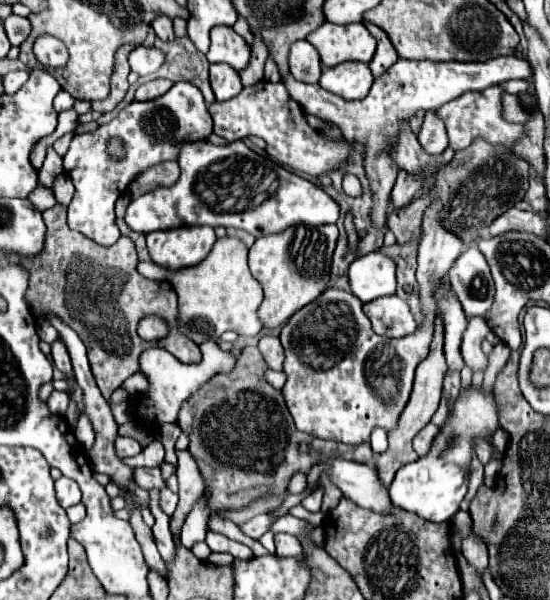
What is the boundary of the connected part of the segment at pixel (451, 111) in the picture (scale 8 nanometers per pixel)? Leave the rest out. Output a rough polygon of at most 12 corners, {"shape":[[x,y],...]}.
{"shape":[[500,87],[442,105],[450,147],[476,137],[514,147],[524,127],[502,119]]}

